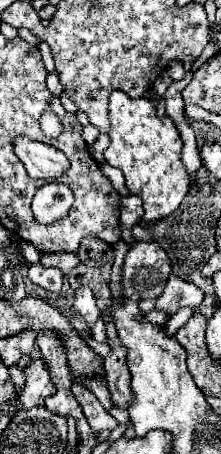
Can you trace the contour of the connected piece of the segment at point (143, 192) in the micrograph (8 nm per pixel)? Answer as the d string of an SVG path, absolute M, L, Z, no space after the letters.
M112 90L110 122L110 146L104 150L104 160L120 168L126 176L128 190L144 200L146 222L170 216L190 186L190 178L180 160L182 138L176 124L168 116L160 118L150 98L130 98L122 90Z

